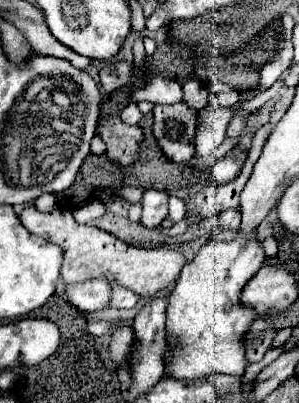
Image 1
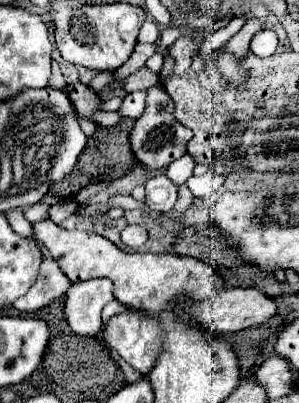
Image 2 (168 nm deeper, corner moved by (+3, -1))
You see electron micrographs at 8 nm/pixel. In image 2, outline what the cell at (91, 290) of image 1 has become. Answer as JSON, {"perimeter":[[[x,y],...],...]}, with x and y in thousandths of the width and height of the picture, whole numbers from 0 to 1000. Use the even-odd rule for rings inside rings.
{"perimeter":[[[147,638],[140,658],[127,667],[120,702],[100,712],[100,722],[80,737],[47,747],[40,762],[60,767],[60,772],[120,772],[120,767],[140,767],[174,742],[194,742],[194,737],[221,732],[234,707],[241,702],[201,672],[194,653],[174,638]]]}

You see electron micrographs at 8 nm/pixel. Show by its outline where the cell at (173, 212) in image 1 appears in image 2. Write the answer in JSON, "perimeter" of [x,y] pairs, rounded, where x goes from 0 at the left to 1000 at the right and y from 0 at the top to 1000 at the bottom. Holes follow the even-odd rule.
{"perimeter":[[[615,385],[615,390],[602,390],[595,400],[582,400],[582,404],[555,419],[555,434],[562,434],[589,459],[615,459],[622,444],[642,434],[649,409],[656,409],[656,400],[649,400],[635,385]]]}

